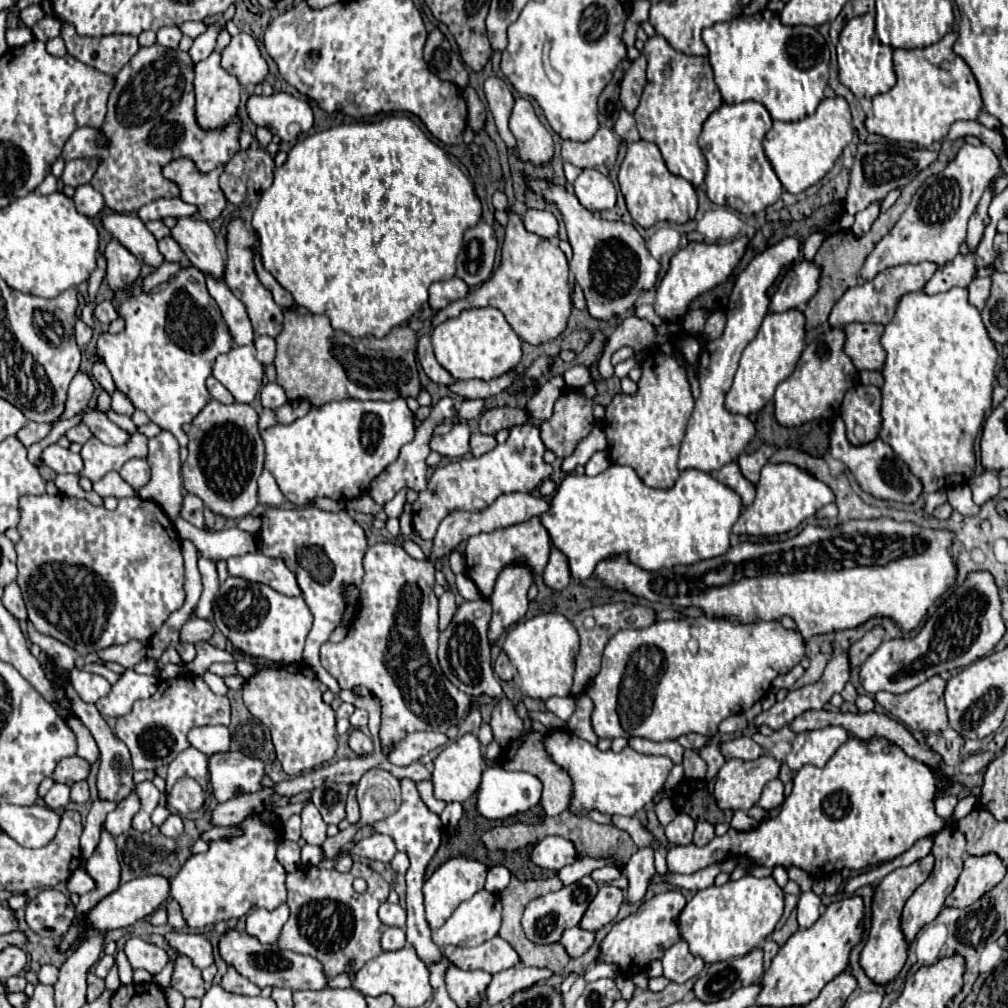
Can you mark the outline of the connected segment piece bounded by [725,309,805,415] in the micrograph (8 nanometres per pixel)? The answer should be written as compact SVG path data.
M789 309L785 313L767 313L757 337L745 347L735 381L727 393L725 407L731 413L757 413L773 397L775 387L785 381L805 347L805 315L799 309Z

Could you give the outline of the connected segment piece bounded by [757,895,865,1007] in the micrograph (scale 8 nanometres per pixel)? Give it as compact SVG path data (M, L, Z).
M853 895L831 903L813 927L803 931L799 929L797 933L793 933L789 941L779 949L771 967L765 971L761 979L763 989L757 997L757 1005L801 1007L813 1001L837 973L847 969L849 953L855 945L861 943L863 937L863 919L865 919L863 897Z

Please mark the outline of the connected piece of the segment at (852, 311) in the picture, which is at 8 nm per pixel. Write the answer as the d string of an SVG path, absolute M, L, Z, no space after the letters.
M923 261L923 263L917 263L917 265L907 263L907 265L897 265L897 267L889 267L889 269L881 271L875 279L865 281L863 285L857 285L857 287L851 287L851 289L845 291L845 295L835 303L835 307L829 315L829 325L831 327L845 327L845 325L855 323L855 321L887 325L895 315L899 299L905 293L921 291L923 285L927 283L927 279L931 279L931 275L935 271L937 271L937 265L931 263L931 261Z

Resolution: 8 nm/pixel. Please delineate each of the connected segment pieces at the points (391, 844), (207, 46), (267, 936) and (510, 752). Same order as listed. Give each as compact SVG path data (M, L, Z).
M373 833L367 839L361 839L353 847L353 853L367 859L375 859L375 861L391 861L393 855L397 853L397 845L389 835Z
M231 5L231 7L223 13L221 19L217 19L213 25L209 25L207 31L195 39L193 47L189 49L189 55L191 55L191 59L193 59L195 63L199 63L201 59L205 59L205 57L209 57L209 55L213 53L215 43L217 43L217 35L221 33L221 29L225 29L225 25L233 19L233 15L235 15L235 5Z
M279 905L271 913L267 913L265 909L253 909L247 915L247 933L257 937L261 943L275 945L287 919L289 919L289 907L287 905Z
M541 731L521 735L517 741L513 741L513 745L509 745L503 751L501 767L507 769L507 771L527 771L527 773L533 773L535 777L539 777L543 781L543 799L541 799L541 805L543 805L543 809L545 809L545 813L549 817L555 817L555 815L559 815L561 811L565 811L569 807L569 803L573 799L573 781L571 781L569 773L563 767L559 767L549 757L543 739L545 739L545 733L541 733Z

